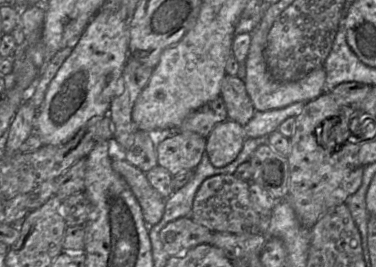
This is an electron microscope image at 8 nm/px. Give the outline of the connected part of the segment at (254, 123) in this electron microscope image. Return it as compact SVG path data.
M296 102L284 108L255 111L250 121L243 127L246 138L268 137L278 130L279 125L284 120L299 115L304 104L303 102Z

